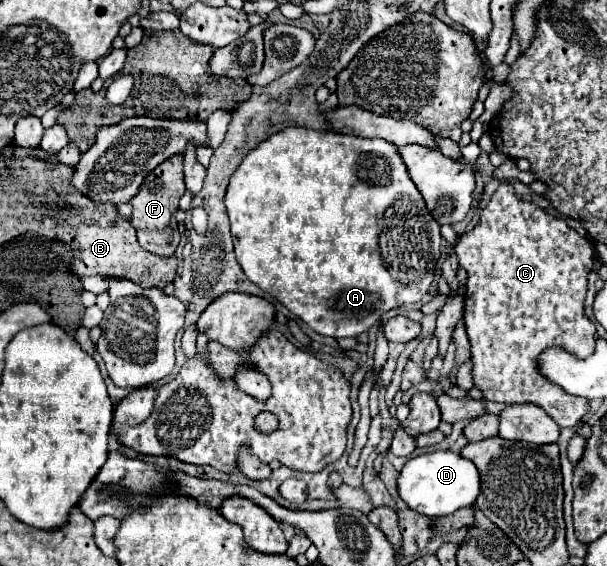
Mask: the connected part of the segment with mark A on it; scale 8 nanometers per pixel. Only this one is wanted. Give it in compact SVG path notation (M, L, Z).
M287 128L277 134L271 134L267 140L263 140L259 146L255 146L239 164L235 174L229 180L227 194L225 194L225 206L231 220L231 234L235 242L235 254L237 262L241 264L245 276L257 284L263 292L271 294L275 300L279 300L289 312L299 316L305 324L309 324L317 334L331 336L331 338L345 338L345 336L359 336L363 332L369 332L371 326L379 324L385 312L399 308L403 304L419 302L421 296L429 290L433 278L435 278L435 266L439 260L441 250L441 232L437 220L427 210L421 192L415 188L415 184L409 178L409 170L405 162L401 160L399 148L387 140L381 138L357 138L347 134L335 134L335 132L319 132L311 128Z

